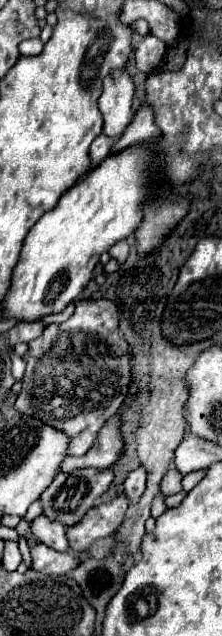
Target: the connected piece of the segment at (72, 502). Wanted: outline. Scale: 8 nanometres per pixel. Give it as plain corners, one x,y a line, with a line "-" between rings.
76,469
72,473
60,473
52,485
40,495
40,503
42,503
42,513
50,519
50,521
60,521
66,527
76,525
86,511
92,507
92,503
110,487
114,475
110,469

